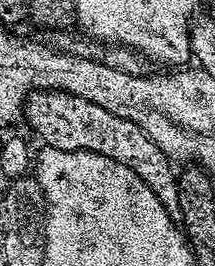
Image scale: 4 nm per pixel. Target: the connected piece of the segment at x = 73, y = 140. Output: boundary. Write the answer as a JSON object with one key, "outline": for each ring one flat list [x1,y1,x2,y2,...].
{"outline":[[37,90,26,100,23,109,24,123,33,127,33,132,46,148,63,150,64,152,94,152,103,154,115,162,123,162,127,170,135,170,147,186,163,202,167,214,173,220,180,221,179,194,177,193,177,172,174,165,143,134,135,122,127,118,119,118,119,114,111,114,111,110,103,110,103,106,95,106,95,102,87,102,87,98,79,98,70,92,55,92,52,90]]}

